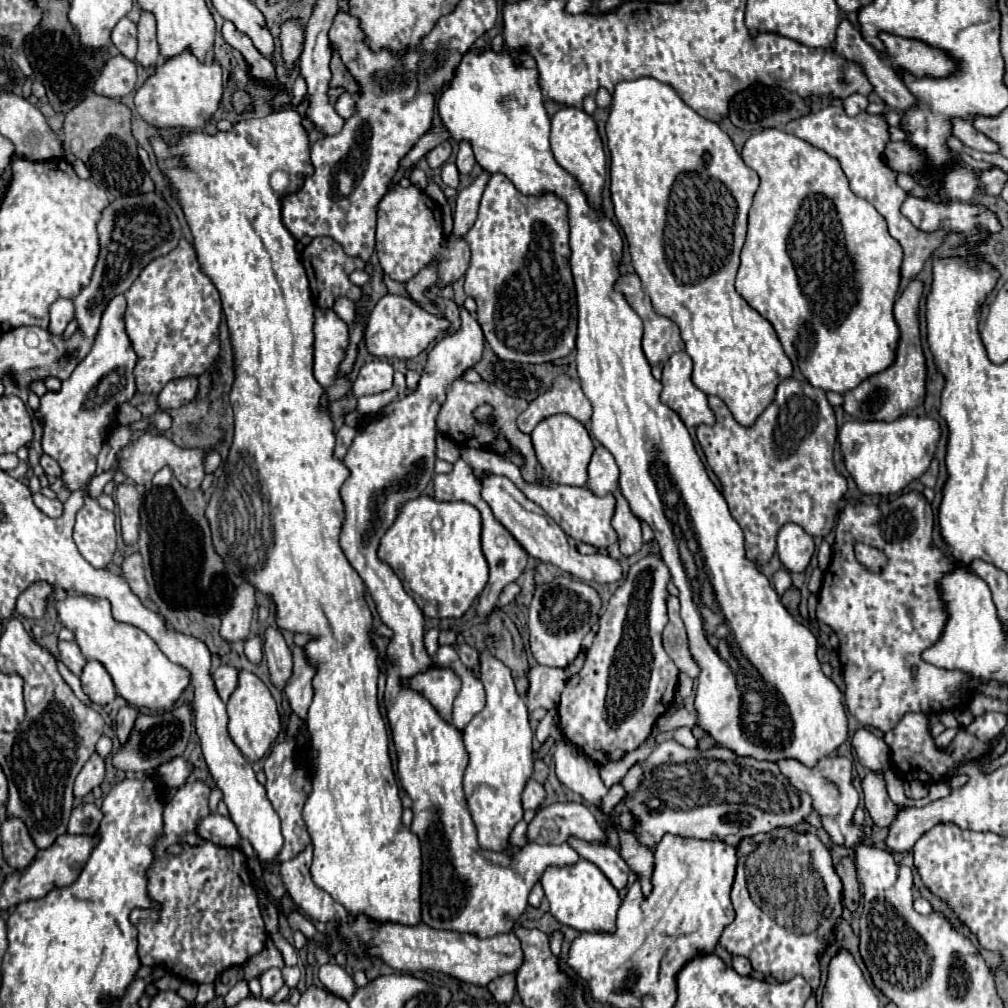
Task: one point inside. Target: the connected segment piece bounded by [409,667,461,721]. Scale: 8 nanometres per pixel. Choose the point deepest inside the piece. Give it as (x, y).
(439, 686)

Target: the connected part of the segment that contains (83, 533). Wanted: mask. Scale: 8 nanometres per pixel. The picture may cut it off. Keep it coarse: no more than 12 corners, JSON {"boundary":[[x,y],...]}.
{"boundary":[[91,497],[77,513],[73,541],[95,567],[115,553],[115,515]]}

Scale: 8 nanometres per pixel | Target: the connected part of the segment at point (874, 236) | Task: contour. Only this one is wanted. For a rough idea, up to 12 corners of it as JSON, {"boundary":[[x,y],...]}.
{"boundary":[[765,129],[735,289],[813,387],[895,361],[903,249]]}

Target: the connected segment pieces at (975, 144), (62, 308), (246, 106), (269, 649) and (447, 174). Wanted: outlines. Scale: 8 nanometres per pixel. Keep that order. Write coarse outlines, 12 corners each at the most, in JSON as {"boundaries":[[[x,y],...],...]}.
{"boundaries":[[[953,121],[953,135],[967,147],[999,153],[999,145],[967,121]],[[71,301],[49,307],[49,331],[61,335],[71,321]],[[243,89],[231,97],[235,113],[253,111],[253,99]],[[267,627],[263,653],[271,681],[283,689],[293,657],[281,629]],[[455,163],[441,167],[445,185],[457,189],[459,171]]]}

